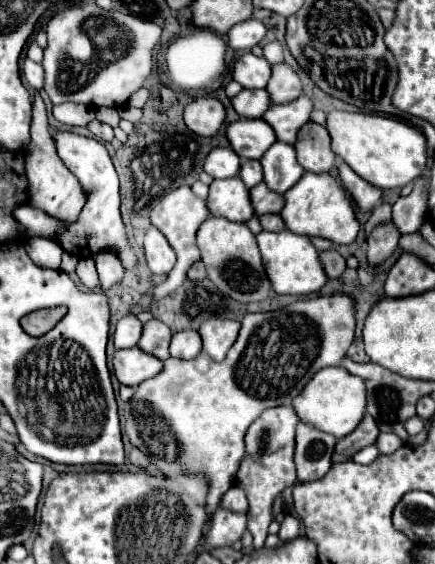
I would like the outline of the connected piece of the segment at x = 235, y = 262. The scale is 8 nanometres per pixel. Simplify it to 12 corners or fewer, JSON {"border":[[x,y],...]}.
{"border":[[209,217],[197,247],[211,283],[239,303],[271,295],[255,235]]}

